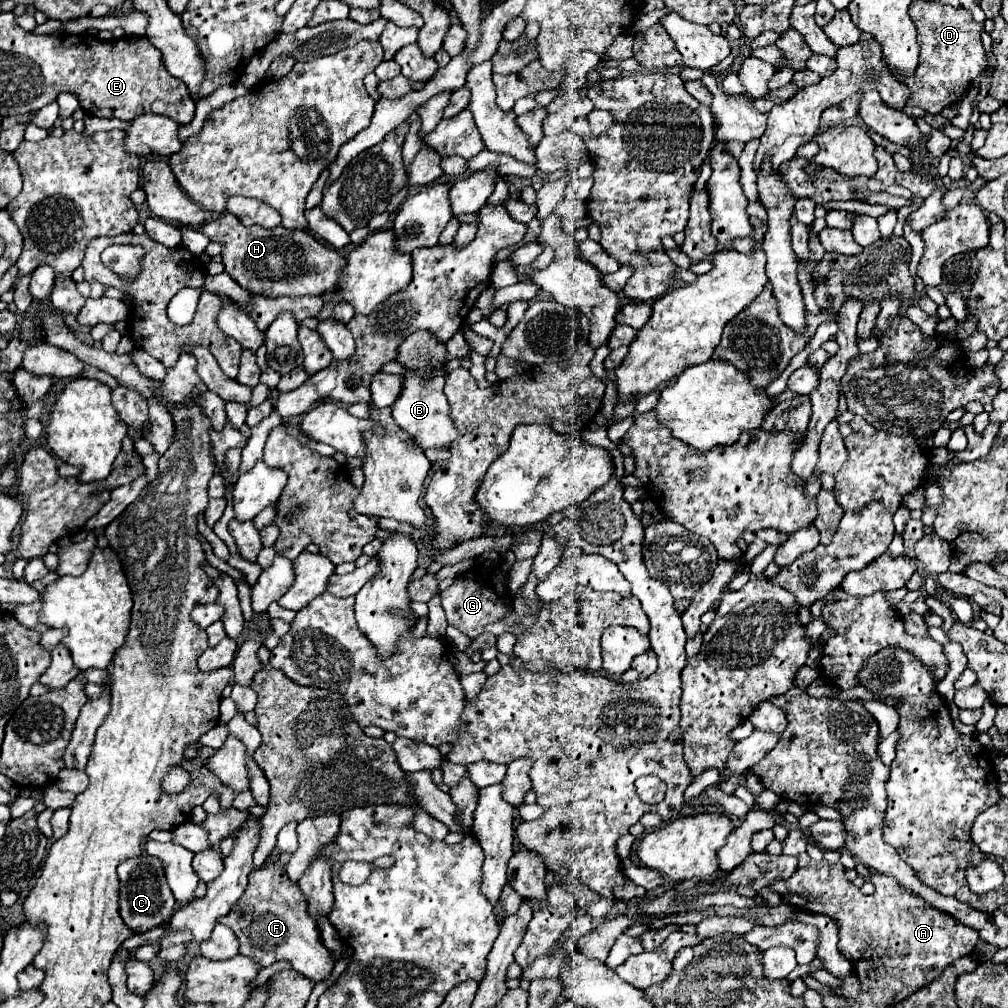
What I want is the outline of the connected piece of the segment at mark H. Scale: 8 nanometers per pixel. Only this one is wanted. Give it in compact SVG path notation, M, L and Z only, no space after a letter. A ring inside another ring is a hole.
M228 212L220 218L206 222L200 228L212 242L222 242L222 262L232 280L236 280L250 294L262 294L266 298L278 296L320 296L332 290L346 268L346 260L340 252L322 246L306 230L290 230L284 226L262 228L244 226Z

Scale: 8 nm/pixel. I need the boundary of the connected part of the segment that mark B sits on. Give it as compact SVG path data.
M416 330L410 334L400 346L396 354L396 362L406 370L402 374L402 392L392 406L392 418L396 424L408 432L408 436L422 448L442 448L452 442L458 432L454 422L450 420L450 406L442 392L446 380L446 344L440 342L432 332Z

